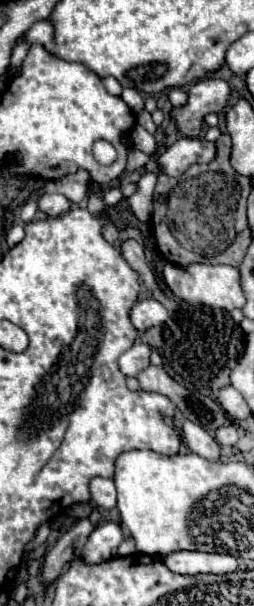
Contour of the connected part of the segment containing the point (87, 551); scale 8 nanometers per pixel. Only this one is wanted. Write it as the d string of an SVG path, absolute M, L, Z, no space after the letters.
M107 521L103 525L97 525L87 541L87 545L83 547L81 559L83 563L99 563L99 561L107 561L115 557L115 549L127 539L127 535L123 533L121 523L117 521Z

